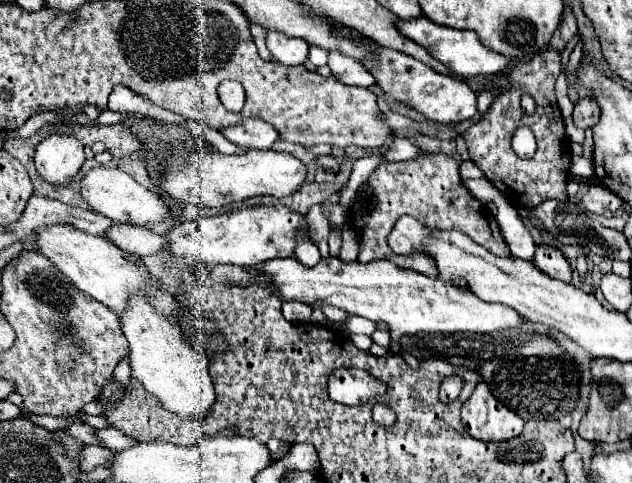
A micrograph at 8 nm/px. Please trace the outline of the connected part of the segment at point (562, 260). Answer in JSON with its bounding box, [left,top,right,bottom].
[532,245,572,283]

